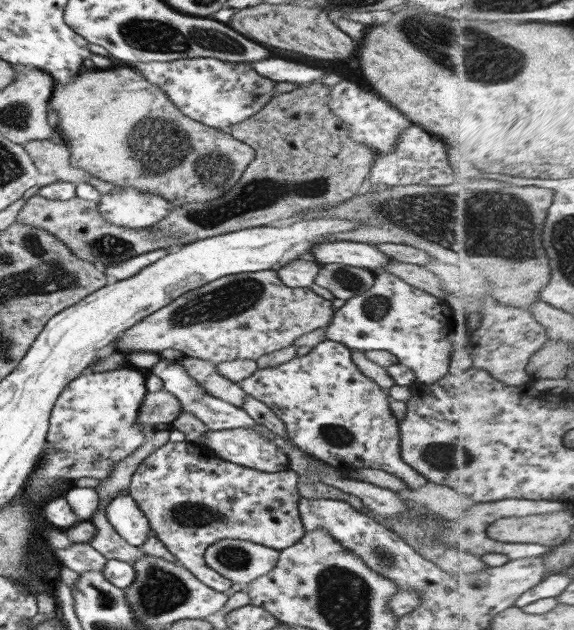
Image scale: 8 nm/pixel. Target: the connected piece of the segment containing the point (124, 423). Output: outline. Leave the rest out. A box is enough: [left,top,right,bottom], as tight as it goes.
[23,365,150,500]

